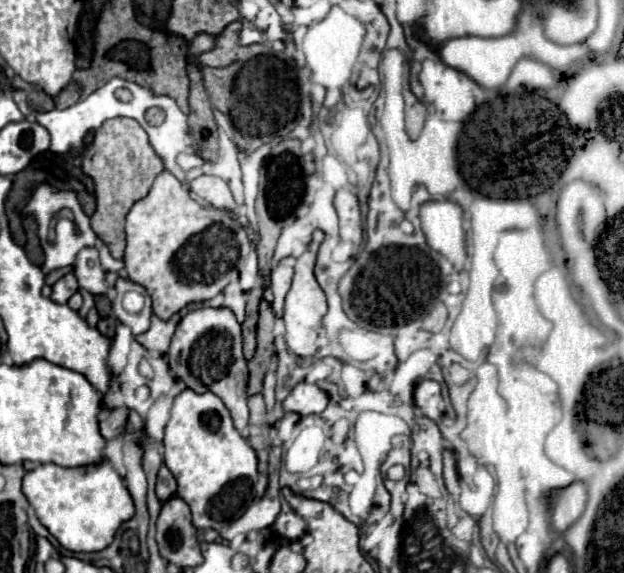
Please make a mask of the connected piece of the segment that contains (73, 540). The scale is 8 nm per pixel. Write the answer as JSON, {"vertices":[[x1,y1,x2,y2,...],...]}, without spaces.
{"vertices":[[109,460,79,468,41,464,23,476,23,494,35,508,41,524,71,552,99,552,107,548,117,528,135,512,125,480,121,480]]}

